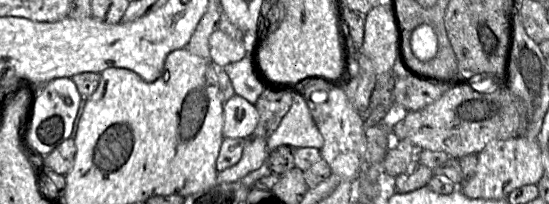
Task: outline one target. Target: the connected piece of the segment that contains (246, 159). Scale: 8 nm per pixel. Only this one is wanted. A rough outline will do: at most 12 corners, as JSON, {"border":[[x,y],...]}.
{"border":[[252,136],[240,161],[218,174],[239,182],[268,159],[267,140]]}

